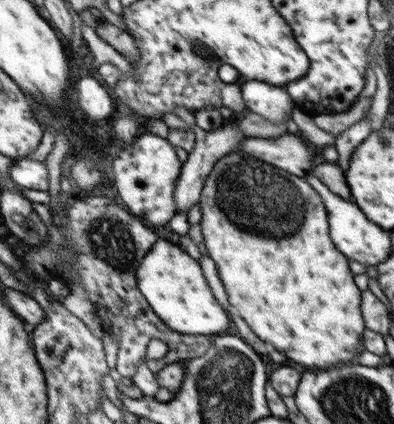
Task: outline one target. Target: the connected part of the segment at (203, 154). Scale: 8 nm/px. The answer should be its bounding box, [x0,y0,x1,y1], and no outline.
[174,106,247,213]

